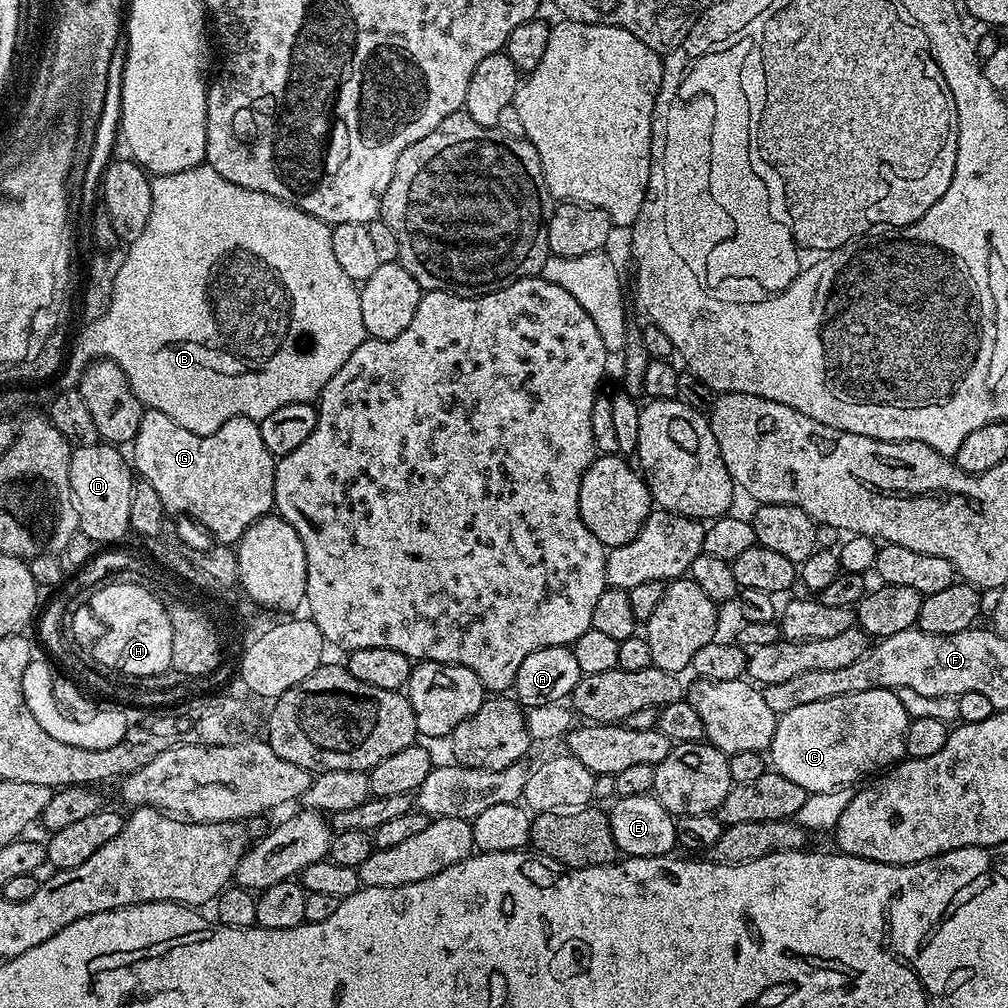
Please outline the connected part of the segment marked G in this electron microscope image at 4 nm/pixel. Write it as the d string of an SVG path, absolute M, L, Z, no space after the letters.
M153 408L147 409L142 414L142 422L138 422L138 434L136 439L130 445L130 460L134 465L135 471L138 473L139 479L150 482L150 486L154 486L154 491L158 493L158 498L162 498L162 506L169 512L176 512L181 517L188 517L200 524L212 536L213 541L217 544L235 545L237 540L242 538L242 534L246 534L248 527L258 518L269 515L274 508L274 474L276 473L277 457L270 454L270 450L266 450L266 442L262 442L262 430L257 421L246 418L245 416L235 416L226 422L222 422L222 426L218 426L218 430L214 430L214 434L209 436L199 436L190 430L186 430L186 426L178 426L178 422L174 422L174 418L166 418L166 414L162 414Z

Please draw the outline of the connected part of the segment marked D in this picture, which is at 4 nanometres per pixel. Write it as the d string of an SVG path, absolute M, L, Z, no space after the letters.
M106 443L73 447L70 458L70 490L76 504L80 531L97 546L112 546L130 532L130 490L134 468L119 447Z

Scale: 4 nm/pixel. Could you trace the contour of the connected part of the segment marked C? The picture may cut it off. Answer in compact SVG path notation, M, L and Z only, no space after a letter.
M871 688L858 694L822 698L822 702L810 702L806 706L798 706L795 710L786 710L779 713L776 721L770 749L771 767L778 774L782 774L782 778L790 778L790 782L802 786L802 790L809 794L859 785L863 776L887 770L905 759L904 739L909 719L905 706L902 706L895 691L890 688Z

